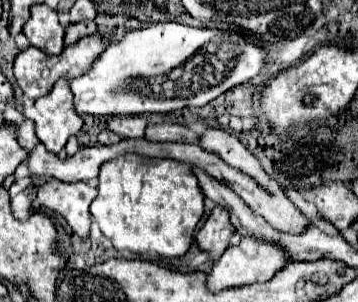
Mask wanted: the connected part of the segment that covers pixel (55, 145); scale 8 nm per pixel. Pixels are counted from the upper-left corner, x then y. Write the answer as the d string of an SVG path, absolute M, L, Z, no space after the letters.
M60 78L54 88L30 108L24 108L24 116L34 122L38 140L52 154L58 154L70 134L78 134L82 128L82 116L74 112L72 92L64 78Z

